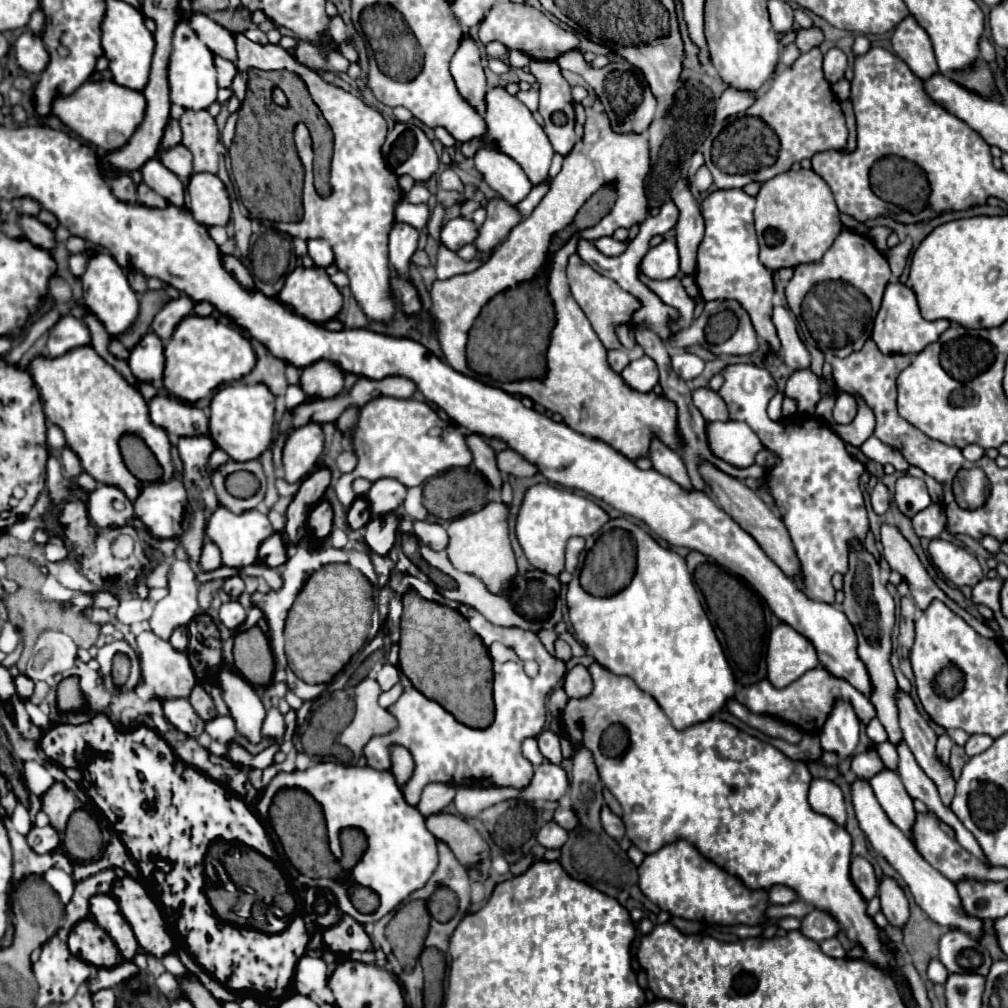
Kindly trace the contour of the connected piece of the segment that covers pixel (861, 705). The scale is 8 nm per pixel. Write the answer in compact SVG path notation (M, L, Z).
M817 667L817 669L807 671L801 679L797 679L795 683L791 683L791 685L787 685L783 689L773 687L769 681L761 681L761 683L757 683L753 687L741 689L735 699L739 703L745 703L751 711L779 717L783 721L789 721L789 723L801 727L805 733L815 733L815 735L821 733L821 727L823 727L825 719L829 717L829 711L831 711L835 699L849 701L853 705L853 709L857 711L857 717L859 717L859 721L863 725L867 725L875 717L875 707L869 703L869 699L863 693L859 693L847 681L829 675L829 671L823 669L823 667Z

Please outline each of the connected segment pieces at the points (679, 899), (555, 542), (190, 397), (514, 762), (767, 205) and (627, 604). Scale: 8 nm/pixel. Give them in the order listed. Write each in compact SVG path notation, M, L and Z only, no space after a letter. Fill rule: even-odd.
M673 841L659 851L645 855L639 865L639 887L659 909L673 917L697 919L715 925L759 925L769 907L765 889L747 889L735 875L705 859L693 845Z
M537 483L527 489L521 509L517 513L515 535L527 557L527 561L549 575L559 575L565 567L565 545L573 535L589 537L595 535L605 523L609 515L591 499L581 497L569 489L555 487L551 483Z
M185 317L165 347L165 389L189 403L211 395L221 383L237 381L255 367L251 343L241 331L223 325L213 317Z
M467 607L465 617L487 647L493 643L503 643L515 653L515 659L511 661L493 661L495 721L487 729L465 727L439 703L427 699L413 685L407 685L397 703L389 707L389 713L399 721L399 727L389 735L373 737L363 749L367 765L373 769L391 769L391 745L401 745L413 755L413 775L401 787L405 801L413 807L419 803L421 791L429 783L453 783L463 787L527 787L533 777L533 765L523 757L521 743L523 739L537 737L543 731L547 719L547 695L565 675L565 663L547 653L535 633L519 627L495 627L471 607ZM523 661L537 661L539 673L529 677L523 669Z
M801 169L781 173L763 183L757 195L755 229L761 247L761 263L771 271L779 271L783 267L795 269L801 263L819 263L841 233L843 223L829 185L811 169Z
M625 517L613 519L611 527L627 529L637 539L635 577L617 595L593 597L581 589L580 573L573 573L573 579L567 583L567 609L575 639L605 669L631 677L649 693L675 729L711 719L733 697L735 679L697 597L685 559L661 547L649 533Z

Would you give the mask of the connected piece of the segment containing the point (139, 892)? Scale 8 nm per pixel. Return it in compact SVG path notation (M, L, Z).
M129 875L117 879L113 883L111 895L117 899L121 913L133 927L133 933L147 953L155 957L163 957L171 953L173 941L165 931L163 917L157 905L149 899L147 891Z

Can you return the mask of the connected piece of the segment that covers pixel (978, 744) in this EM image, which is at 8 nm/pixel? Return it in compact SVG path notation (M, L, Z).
M971 735L969 741L965 743L965 753L969 757L973 757L973 755L983 753L985 749L989 749L991 743L993 743L993 737L989 737L989 735Z

